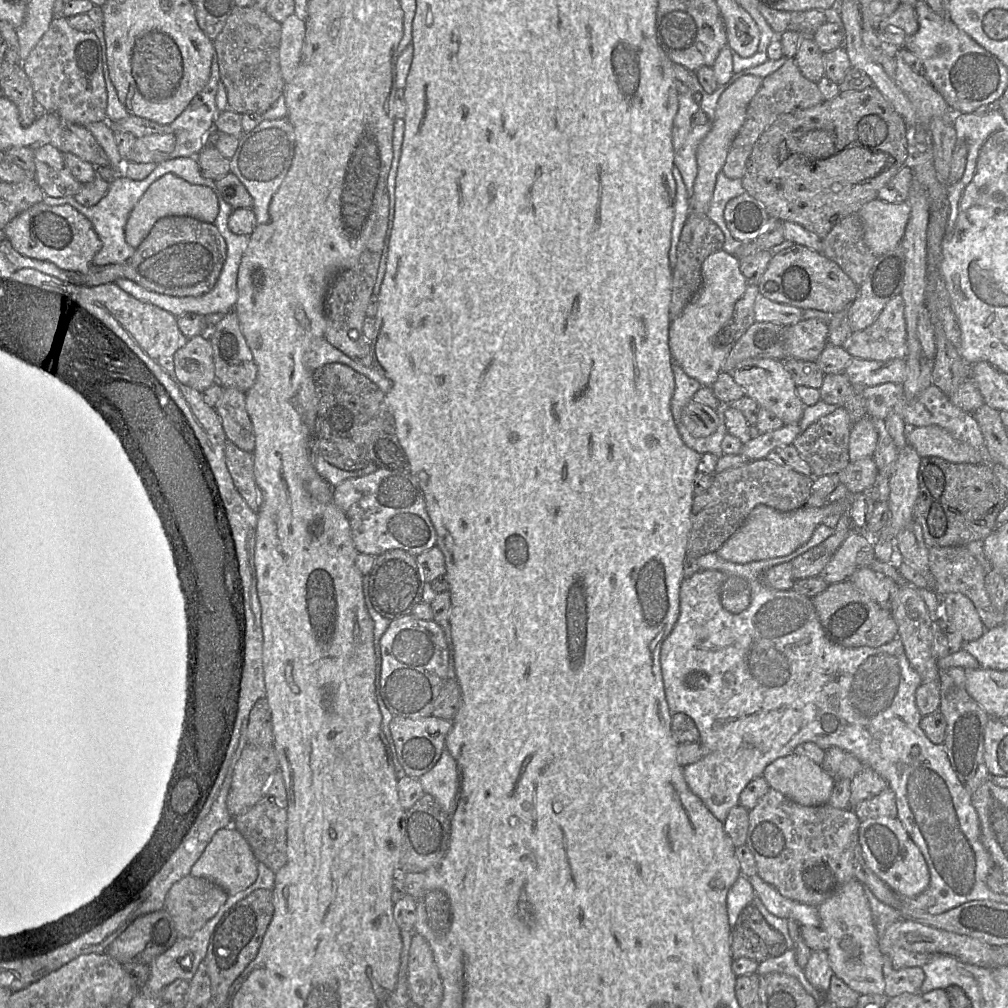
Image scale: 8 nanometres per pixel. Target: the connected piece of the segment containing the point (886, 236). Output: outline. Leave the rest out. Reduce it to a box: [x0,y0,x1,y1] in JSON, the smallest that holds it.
[861,199,910,256]

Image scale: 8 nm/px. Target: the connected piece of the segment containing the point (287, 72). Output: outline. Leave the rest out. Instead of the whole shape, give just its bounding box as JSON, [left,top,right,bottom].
[279,13,305,83]

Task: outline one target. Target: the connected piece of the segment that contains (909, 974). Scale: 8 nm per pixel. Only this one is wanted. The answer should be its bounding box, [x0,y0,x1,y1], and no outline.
[883,956,925,998]

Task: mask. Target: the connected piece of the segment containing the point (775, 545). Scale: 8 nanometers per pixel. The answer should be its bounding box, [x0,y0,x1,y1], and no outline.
[716,497,852,564]

